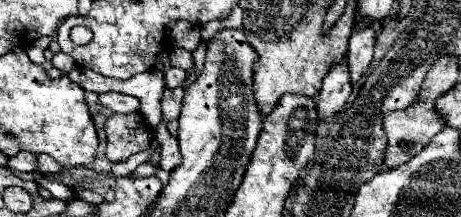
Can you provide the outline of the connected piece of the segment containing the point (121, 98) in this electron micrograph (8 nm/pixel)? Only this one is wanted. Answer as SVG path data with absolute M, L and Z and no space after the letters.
M103 93L99 95L99 103L115 113L135 113L139 111L139 99L125 93Z

